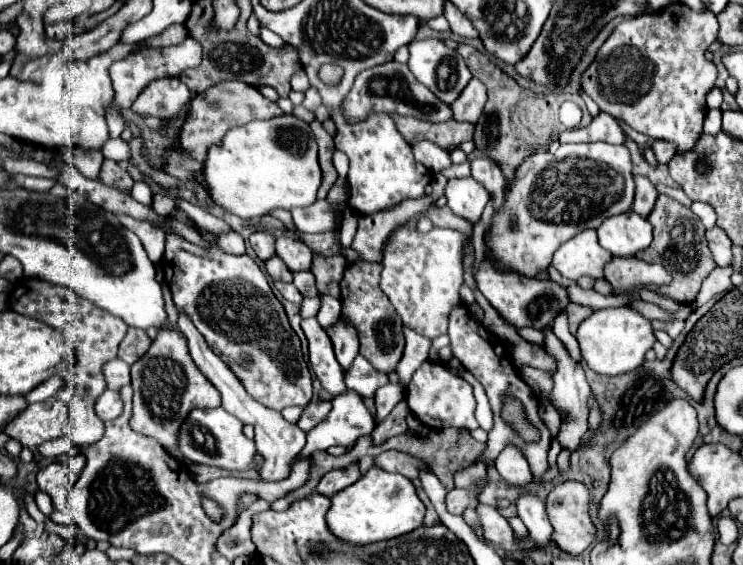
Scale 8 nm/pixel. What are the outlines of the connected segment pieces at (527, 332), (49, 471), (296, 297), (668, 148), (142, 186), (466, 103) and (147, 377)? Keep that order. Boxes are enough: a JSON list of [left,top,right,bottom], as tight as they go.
[[518,327,544,344],[37,461,71,511],[275,283,303,303],[651,141,677,163],[131,181,153,205],[451,77,487,123],[131,329,221,455]]

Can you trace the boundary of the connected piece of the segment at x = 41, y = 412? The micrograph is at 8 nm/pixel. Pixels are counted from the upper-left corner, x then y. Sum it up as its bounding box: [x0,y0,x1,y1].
[5,397,63,449]

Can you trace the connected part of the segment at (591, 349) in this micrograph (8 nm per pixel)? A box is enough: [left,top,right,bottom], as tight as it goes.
[577,307,655,375]

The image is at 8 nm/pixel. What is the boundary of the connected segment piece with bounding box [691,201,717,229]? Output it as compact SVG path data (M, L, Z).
M695 201L693 205L691 205L691 211L703 221L703 225L707 227L707 229L713 229L715 227L715 221L717 221L717 215L715 215L715 211L707 205L707 203L701 203L701 201Z

